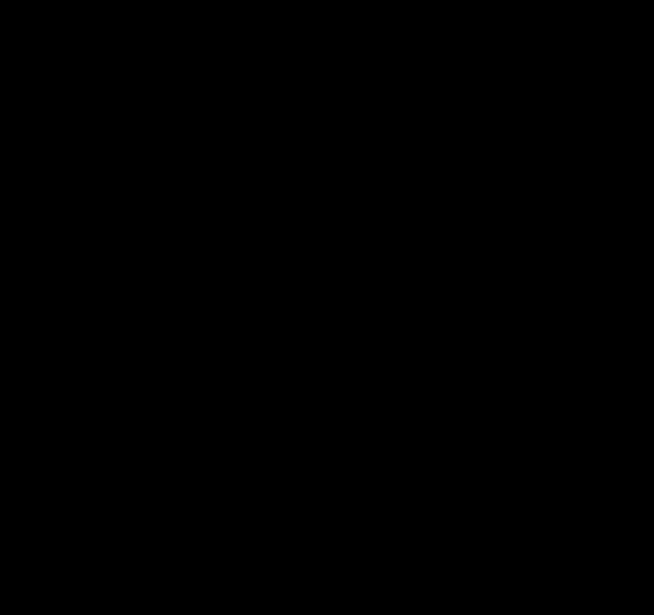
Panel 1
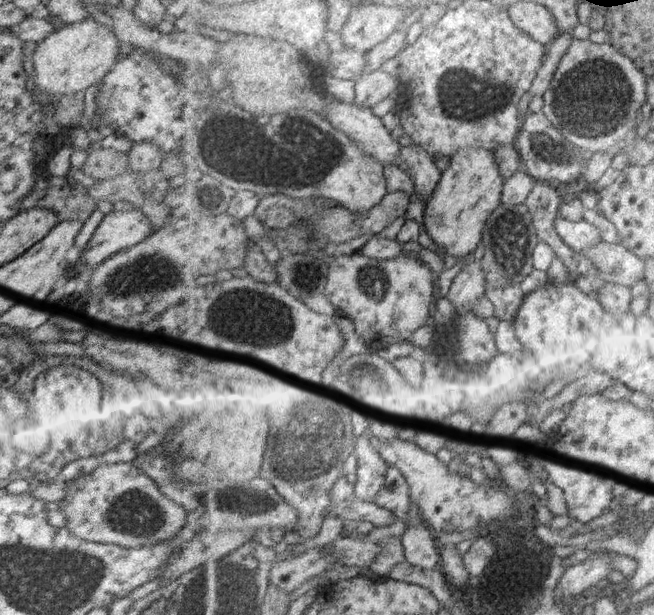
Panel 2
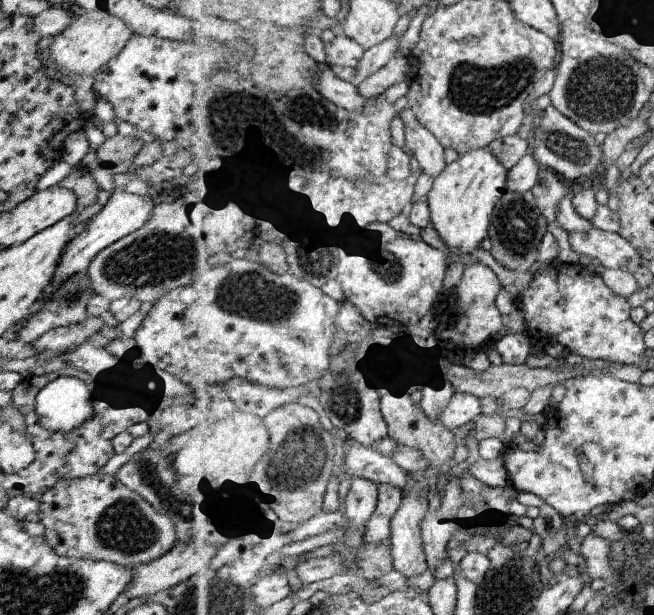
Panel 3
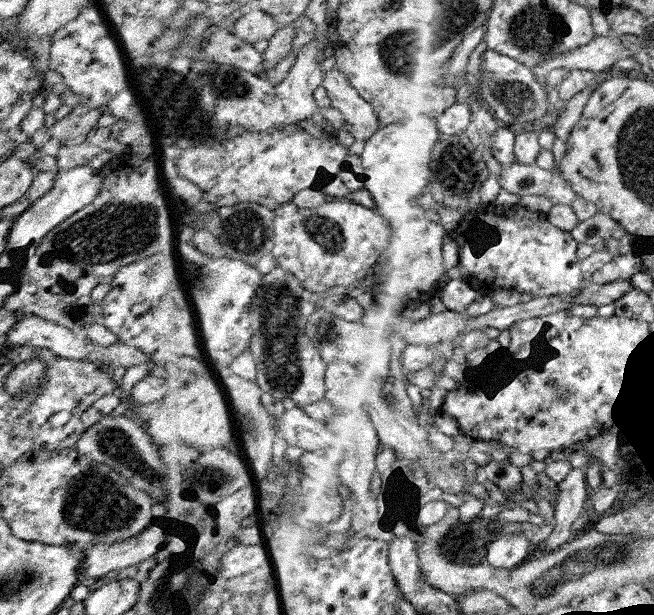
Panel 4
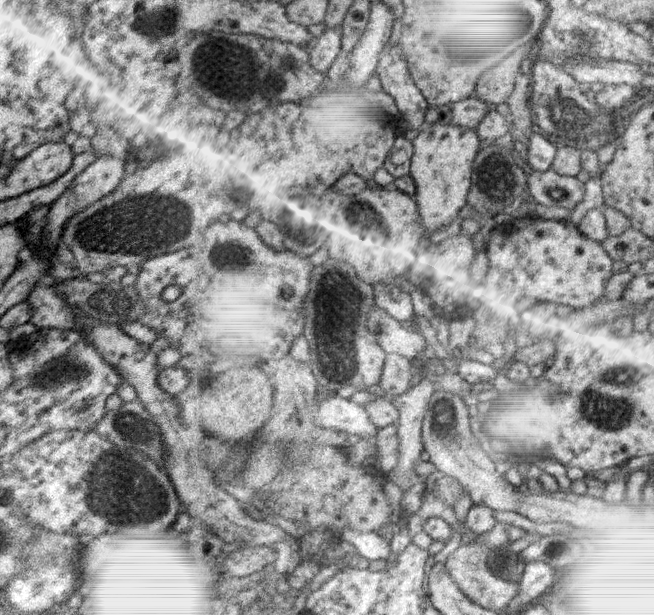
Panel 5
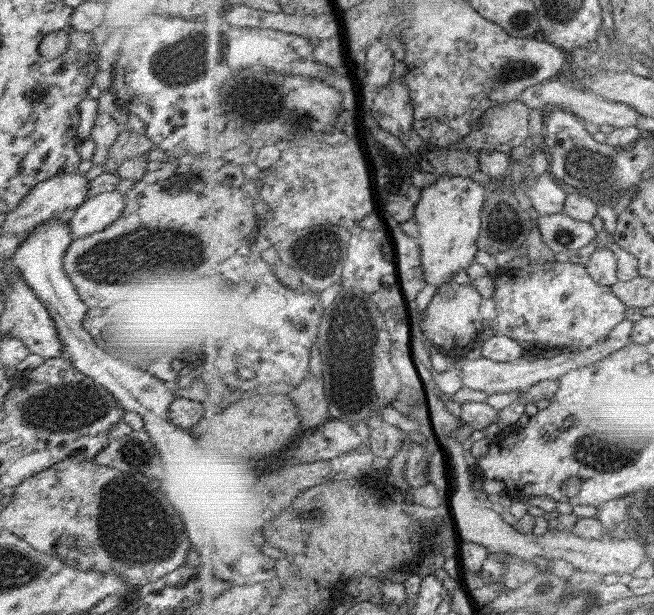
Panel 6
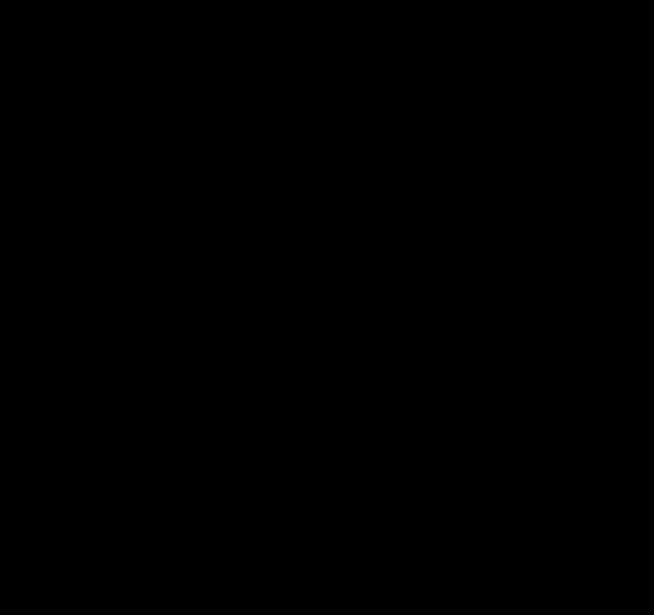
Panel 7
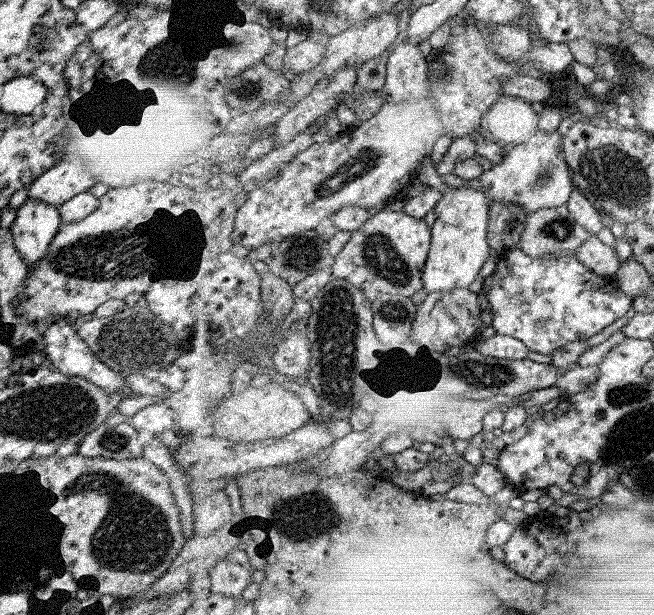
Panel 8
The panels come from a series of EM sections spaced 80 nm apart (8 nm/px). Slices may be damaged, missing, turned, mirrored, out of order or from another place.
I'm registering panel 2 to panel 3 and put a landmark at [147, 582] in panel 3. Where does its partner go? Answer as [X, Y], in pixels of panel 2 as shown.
[156, 570]

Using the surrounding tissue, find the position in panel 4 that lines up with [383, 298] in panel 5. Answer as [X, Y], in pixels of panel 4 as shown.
[328, 304]

